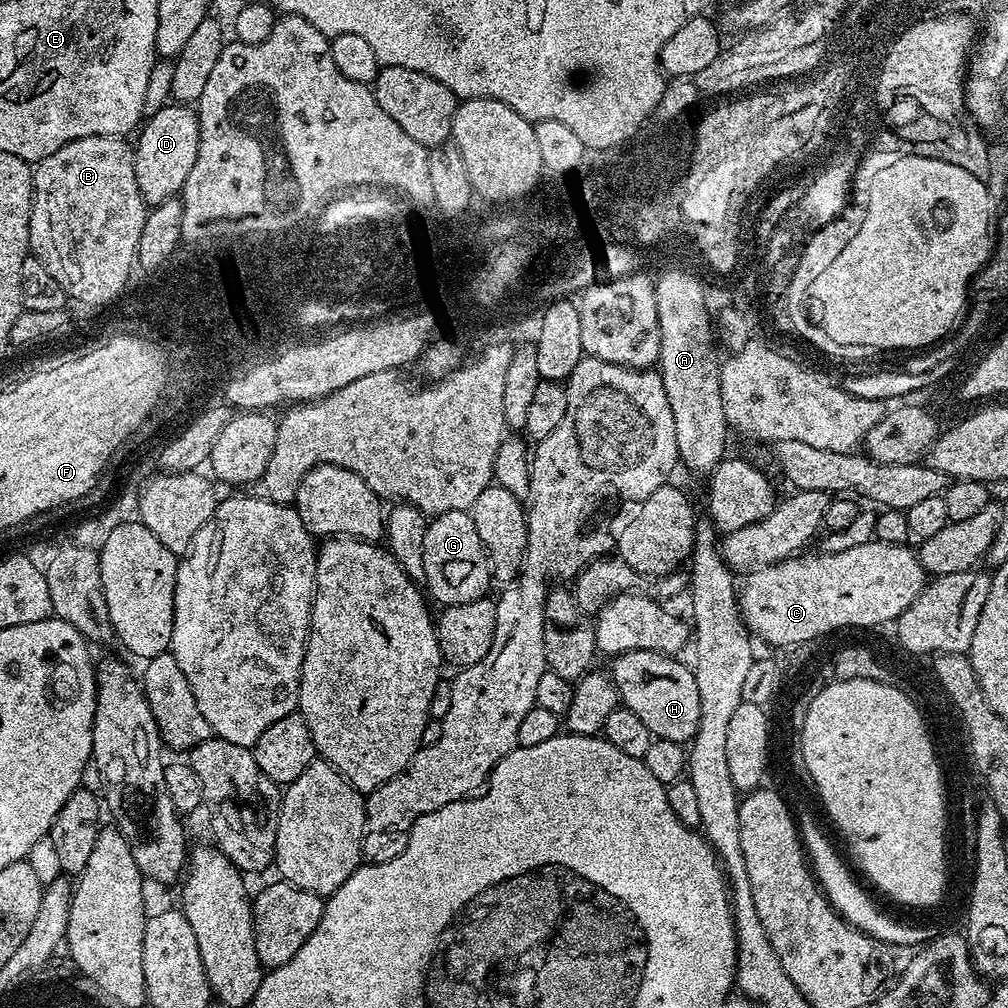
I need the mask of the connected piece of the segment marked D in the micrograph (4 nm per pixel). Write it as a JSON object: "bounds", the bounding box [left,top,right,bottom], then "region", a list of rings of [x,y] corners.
{"bounds":[134,102,199,206],"region":[[[169,102],[143,121],[136,138],[134,174],[138,174],[138,190],[142,190],[144,203],[155,206],[172,197],[179,197],[183,193],[186,178],[190,178],[194,158],[198,158],[199,115],[187,104]]]}

